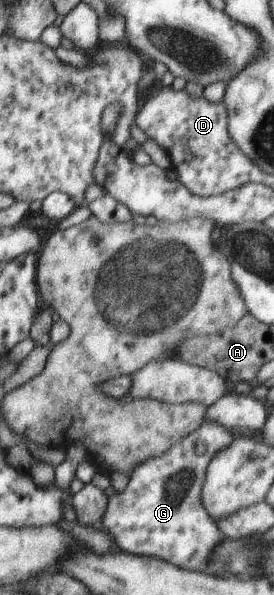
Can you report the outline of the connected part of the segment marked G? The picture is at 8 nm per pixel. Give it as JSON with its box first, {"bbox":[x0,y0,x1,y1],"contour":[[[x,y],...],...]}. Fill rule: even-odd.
{"bbox":[102,421,235,571],"contour":[[[204,421],[169,452],[139,465],[125,490],[109,497],[109,510],[102,520],[119,549],[171,561],[181,569],[203,571],[226,537],[202,503],[202,489],[210,464],[234,444],[235,438],[219,423]]]}

